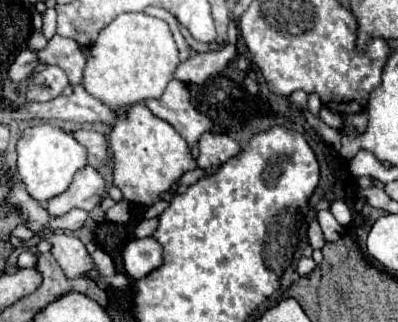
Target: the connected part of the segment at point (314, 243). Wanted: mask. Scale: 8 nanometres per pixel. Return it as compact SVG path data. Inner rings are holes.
M311 221L311 223L309 223L307 239L309 239L309 245L311 245L313 249L321 249L321 247L323 247L325 239L323 239L323 233L321 233L321 227L319 227L317 221Z

